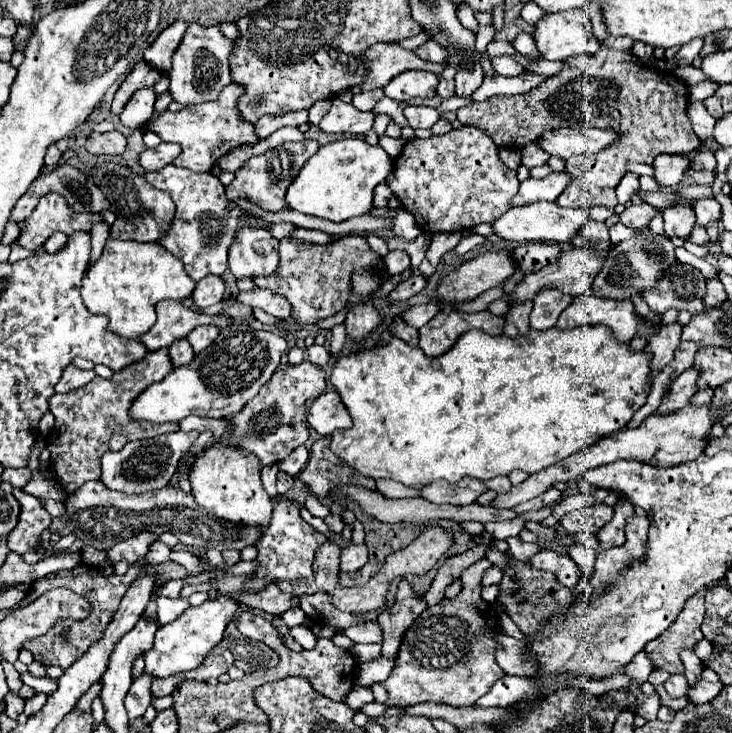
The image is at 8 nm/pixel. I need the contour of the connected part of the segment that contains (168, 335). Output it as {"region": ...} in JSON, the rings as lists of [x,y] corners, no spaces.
{"region":[[[159,301],[157,303],[157,321],[139,339],[145,343],[149,351],[157,351],[161,347],[169,347],[177,339],[187,337],[195,327],[199,325],[215,325],[223,329],[225,325],[231,323],[229,313],[219,313],[219,315],[203,315],[199,311],[189,311],[177,301]]]}

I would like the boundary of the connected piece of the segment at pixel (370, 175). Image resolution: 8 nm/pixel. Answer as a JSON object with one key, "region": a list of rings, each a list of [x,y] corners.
{"region":[[[349,137],[331,141],[303,165],[299,175],[287,189],[287,205],[305,215],[315,215],[329,221],[345,221],[355,215],[365,215],[373,207],[373,189],[393,169],[393,159],[379,147],[371,147],[365,139]]]}

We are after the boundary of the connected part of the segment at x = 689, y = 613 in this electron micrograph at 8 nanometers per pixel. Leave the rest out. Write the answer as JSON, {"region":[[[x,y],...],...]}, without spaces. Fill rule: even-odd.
{"region":[[[697,593],[687,599],[679,617],[651,643],[647,643],[647,655],[655,667],[669,673],[683,673],[681,667],[681,647],[695,649],[697,641],[703,639],[701,623],[705,617],[705,593]]]}

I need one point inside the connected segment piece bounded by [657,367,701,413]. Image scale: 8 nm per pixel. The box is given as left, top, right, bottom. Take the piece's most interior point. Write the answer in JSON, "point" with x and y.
{"point":[684,387]}

